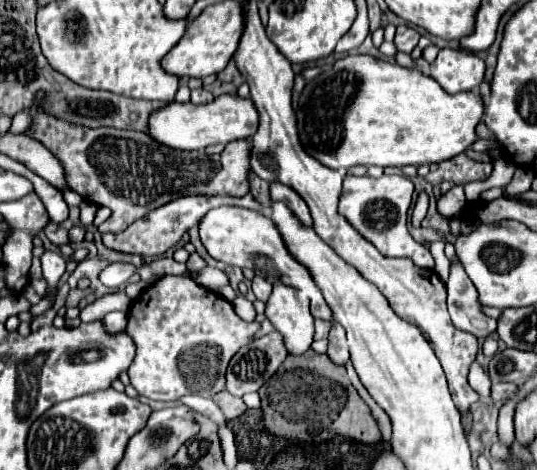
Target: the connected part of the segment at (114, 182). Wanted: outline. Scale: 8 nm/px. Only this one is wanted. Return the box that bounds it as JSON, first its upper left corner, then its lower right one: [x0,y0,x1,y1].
[33,92,249,232]

